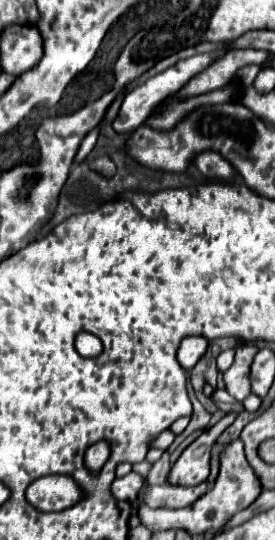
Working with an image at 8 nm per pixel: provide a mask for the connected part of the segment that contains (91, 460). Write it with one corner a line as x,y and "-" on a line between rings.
105,441
91,445
85,452
85,466
87,466
91,472
99,472
101,466
103,466
103,462
107,462
109,452
111,452
110,446

